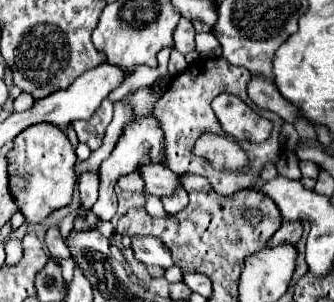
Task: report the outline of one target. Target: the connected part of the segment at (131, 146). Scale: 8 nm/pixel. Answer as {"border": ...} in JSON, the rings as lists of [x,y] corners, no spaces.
{"border":[[[154,116],[150,118],[134,118],[132,124],[128,124],[118,140],[118,146],[114,148],[114,152],[110,154],[110,158],[106,158],[106,162],[102,162],[100,166],[100,196],[96,200],[96,204],[92,206],[92,212],[96,216],[104,216],[104,220],[112,220],[112,216],[116,214],[116,194],[114,194],[114,186],[116,180],[122,174],[134,172],[138,166],[146,166],[150,162],[162,162],[162,130],[160,124]]]}

